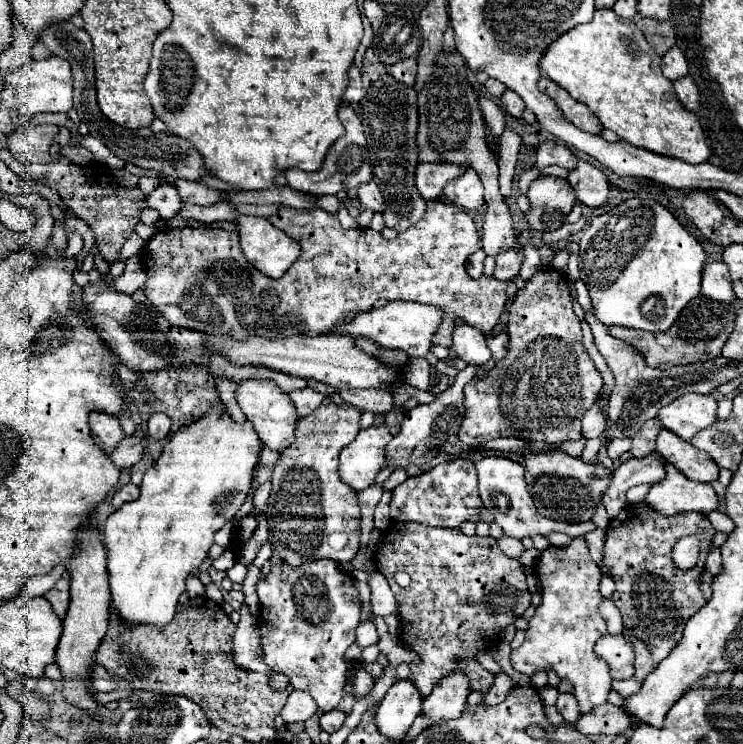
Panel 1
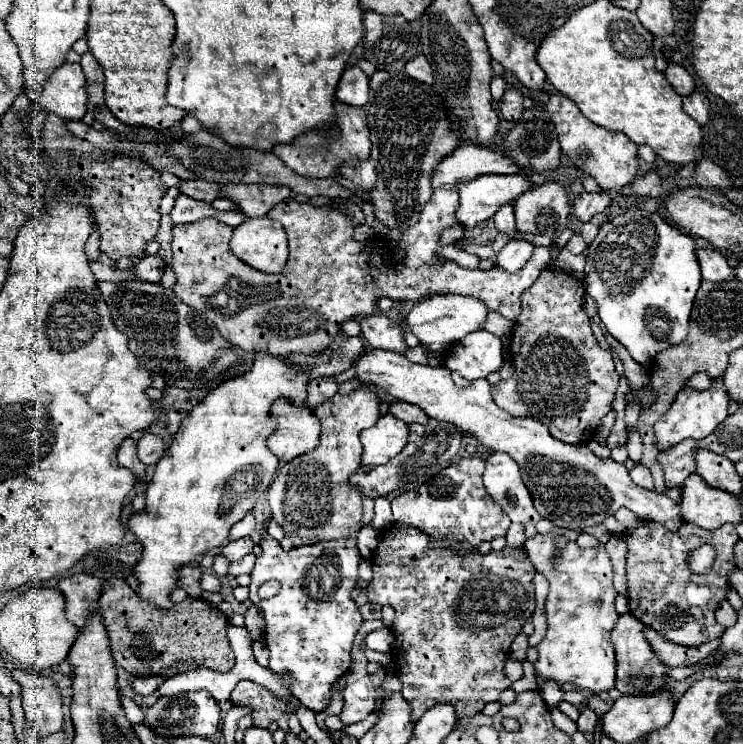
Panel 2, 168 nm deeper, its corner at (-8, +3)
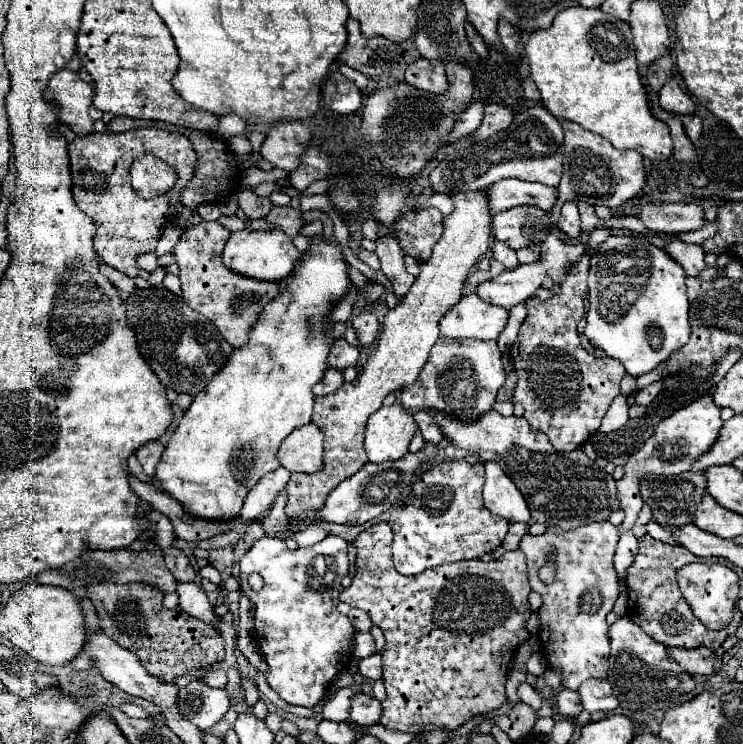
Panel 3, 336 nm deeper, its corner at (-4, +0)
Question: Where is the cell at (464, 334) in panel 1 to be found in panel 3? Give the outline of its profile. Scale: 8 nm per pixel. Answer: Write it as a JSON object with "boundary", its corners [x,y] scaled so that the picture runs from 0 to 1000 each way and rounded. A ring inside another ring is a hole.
{"boundary":[[[591,452],[561,513],[540,527],[540,540],[545,548],[572,551],[572,546],[583,546],[585,551],[596,551],[596,556],[607,556],[620,567],[639,567],[639,562],[647,562],[650,556],[664,551],[666,532],[677,513],[680,497],[669,460],[631,454],[610,457]]]}

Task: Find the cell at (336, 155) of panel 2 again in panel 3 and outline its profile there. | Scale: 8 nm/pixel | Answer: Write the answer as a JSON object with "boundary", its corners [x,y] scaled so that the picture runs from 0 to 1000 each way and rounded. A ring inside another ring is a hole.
{"boundary":[[[373,164],[357,180],[351,210],[386,231],[402,223],[405,204],[416,196],[419,175],[405,164]]]}

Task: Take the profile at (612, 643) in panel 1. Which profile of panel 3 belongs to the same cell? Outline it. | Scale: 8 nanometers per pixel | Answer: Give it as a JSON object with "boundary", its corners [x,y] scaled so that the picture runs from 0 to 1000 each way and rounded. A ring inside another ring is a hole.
{"boundary":[[[836,828],[822,844],[822,882],[820,882],[820,909],[825,919],[825,933],[833,949],[852,957],[879,960],[884,954],[898,954],[922,933],[935,925],[935,914],[925,906],[900,879],[890,863],[882,863],[860,841],[855,841],[844,828]]]}

